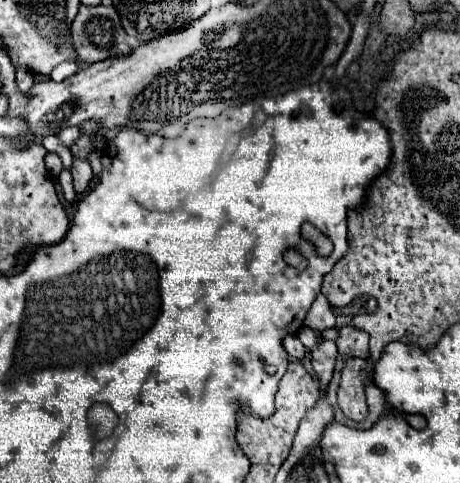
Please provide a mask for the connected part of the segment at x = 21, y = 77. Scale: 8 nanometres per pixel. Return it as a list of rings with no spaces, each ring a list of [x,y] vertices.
[[[18,67],[16,81],[18,81],[20,91],[28,91],[34,85],[34,73],[32,71],[26,71],[26,67]]]

